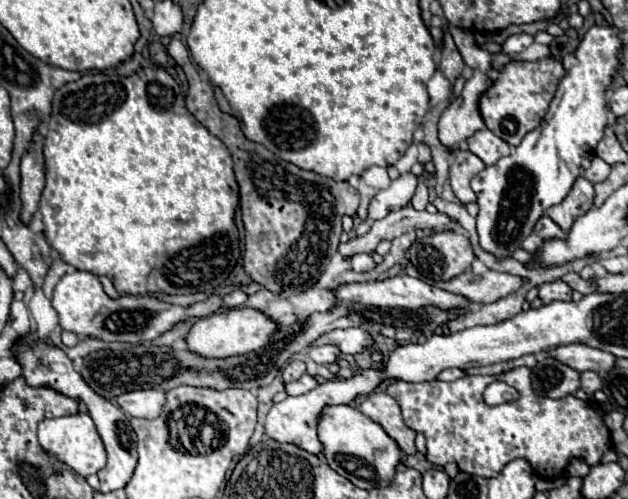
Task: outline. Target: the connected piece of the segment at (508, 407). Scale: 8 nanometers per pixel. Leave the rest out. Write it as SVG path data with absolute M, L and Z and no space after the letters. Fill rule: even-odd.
M516 367L500 375L472 375L452 383L394 381L386 393L398 401L406 425L426 435L426 459L432 465L444 467L446 463L456 463L462 473L486 479L496 477L504 465L518 457L528 459L542 479L560 477L572 459L584 459L590 467L598 465L602 455L612 449L610 429L604 421L604 415L612 407L594 399L582 401L574 395L558 401L534 397L531 374L528 367ZM494 381L504 381L518 389L520 399L496 407L486 405L482 393Z

